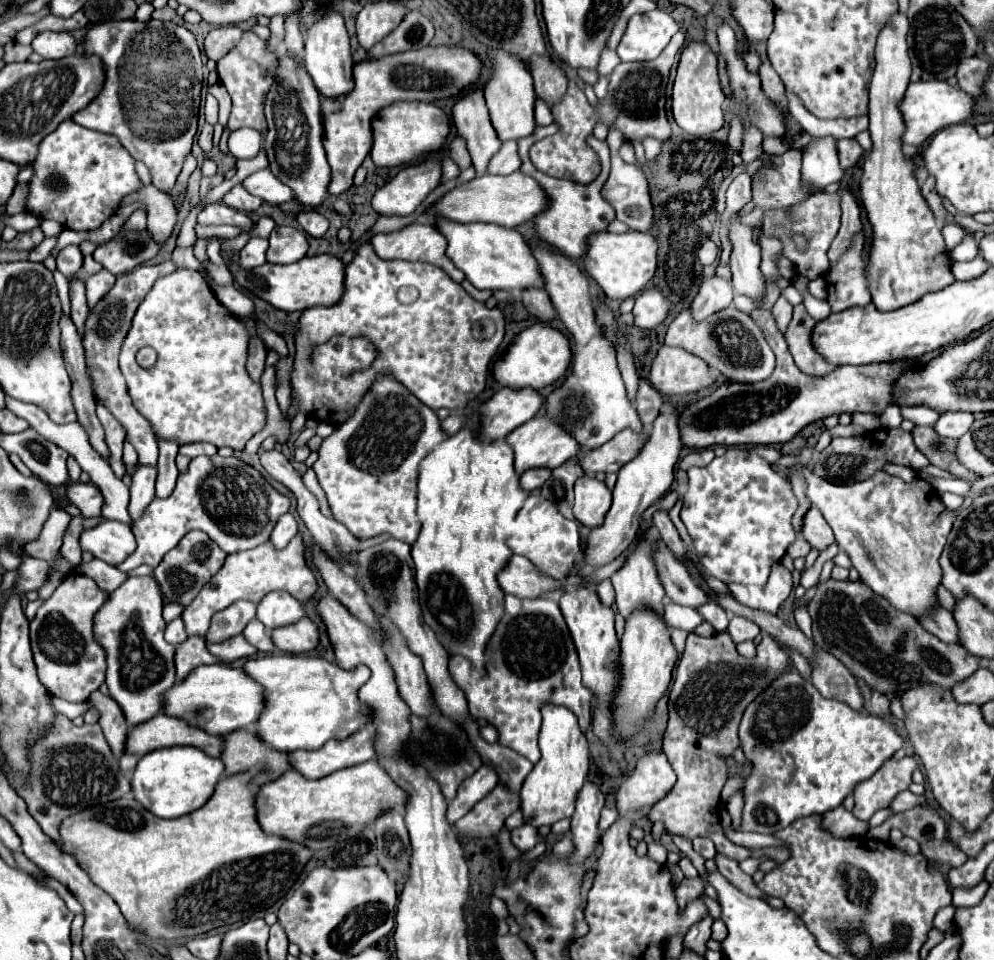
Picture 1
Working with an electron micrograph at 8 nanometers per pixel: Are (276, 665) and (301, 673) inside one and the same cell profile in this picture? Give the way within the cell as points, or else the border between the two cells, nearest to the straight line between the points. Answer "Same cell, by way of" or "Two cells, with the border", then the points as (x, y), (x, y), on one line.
Same cell, by way of (291, 664)

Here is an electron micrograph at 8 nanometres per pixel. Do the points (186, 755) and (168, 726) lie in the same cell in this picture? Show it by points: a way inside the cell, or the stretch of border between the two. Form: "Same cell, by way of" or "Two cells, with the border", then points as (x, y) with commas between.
Two cells, with the border (140, 757), (158, 749), (172, 749), (173, 746), (195, 746), (195, 748), (202, 750), (213, 758), (222, 758)

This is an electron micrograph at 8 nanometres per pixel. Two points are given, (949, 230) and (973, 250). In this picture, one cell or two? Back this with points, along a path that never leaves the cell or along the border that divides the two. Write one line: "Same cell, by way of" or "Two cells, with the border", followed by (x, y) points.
Two cells, with the border (950, 252), (957, 244), (961, 243), (966, 231)

